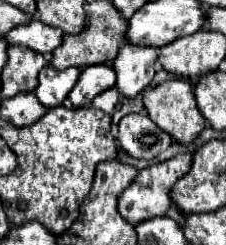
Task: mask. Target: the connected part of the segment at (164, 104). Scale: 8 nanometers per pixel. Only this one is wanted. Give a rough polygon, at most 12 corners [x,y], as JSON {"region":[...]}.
{"region":[[185,79],[143,91],[147,115],[181,145],[205,119]]}

